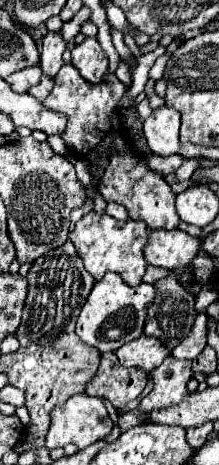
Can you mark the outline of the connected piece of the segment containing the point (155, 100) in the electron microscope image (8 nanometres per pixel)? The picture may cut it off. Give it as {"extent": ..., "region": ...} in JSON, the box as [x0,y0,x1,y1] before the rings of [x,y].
{"extent":[144,79,165,110],"region":[[[148,79],[148,83],[146,83],[146,89],[144,89],[146,98],[153,110],[165,104],[164,98],[155,93],[155,83],[156,81],[154,81],[154,79]]]}

